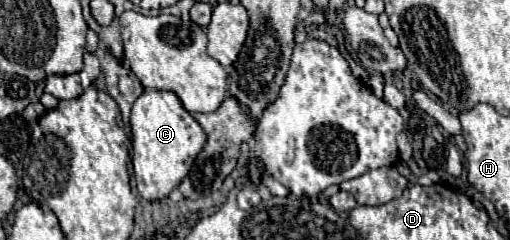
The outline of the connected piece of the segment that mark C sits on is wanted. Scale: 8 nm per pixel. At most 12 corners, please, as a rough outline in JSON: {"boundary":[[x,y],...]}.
{"boundary":[[173,91],[131,109],[131,160],[147,201],[165,199],[205,145]]}

